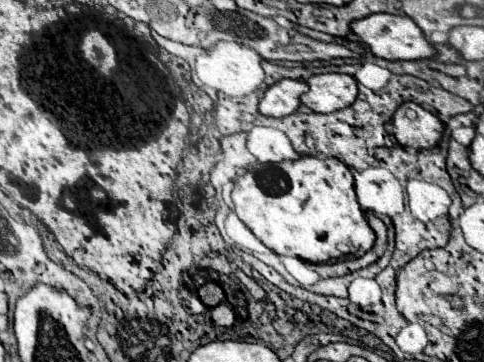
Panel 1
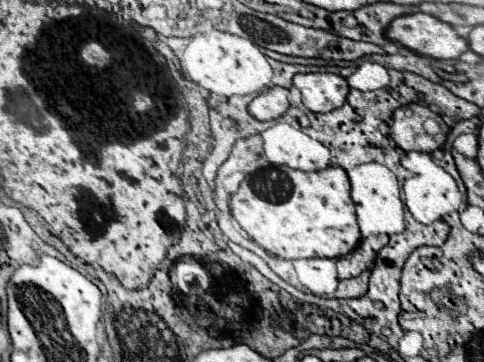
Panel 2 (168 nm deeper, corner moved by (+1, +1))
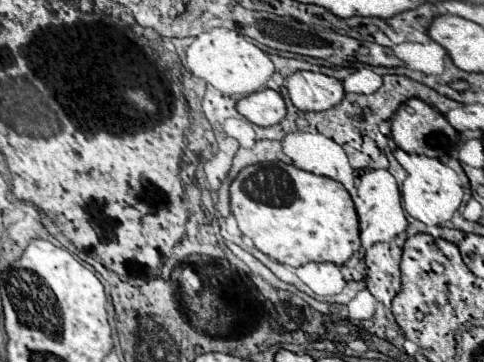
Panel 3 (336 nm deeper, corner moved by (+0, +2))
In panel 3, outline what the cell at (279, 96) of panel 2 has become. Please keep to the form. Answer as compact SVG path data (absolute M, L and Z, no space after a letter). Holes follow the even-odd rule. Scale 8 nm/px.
M260 90L236 102L236 110L256 126L268 128L286 116L286 106L276 90Z

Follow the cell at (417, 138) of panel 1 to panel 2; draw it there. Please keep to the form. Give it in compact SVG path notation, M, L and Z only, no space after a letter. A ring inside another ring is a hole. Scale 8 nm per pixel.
M411 103L407 107L399 107L393 113L391 123L391 139L403 149L403 151L419 151L419 153L433 153L445 143L449 127L443 123L443 119L433 113L427 105ZM435 119L441 125L441 131L437 135L431 135L425 131L425 121Z

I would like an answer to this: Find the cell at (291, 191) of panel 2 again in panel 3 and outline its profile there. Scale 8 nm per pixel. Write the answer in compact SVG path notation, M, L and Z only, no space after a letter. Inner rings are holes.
M266 162L244 168L230 184L230 208L244 236L266 256L288 266L304 266L308 262L332 262L342 266L360 250L360 230L354 202L348 190L332 178L322 178L286 162Z

